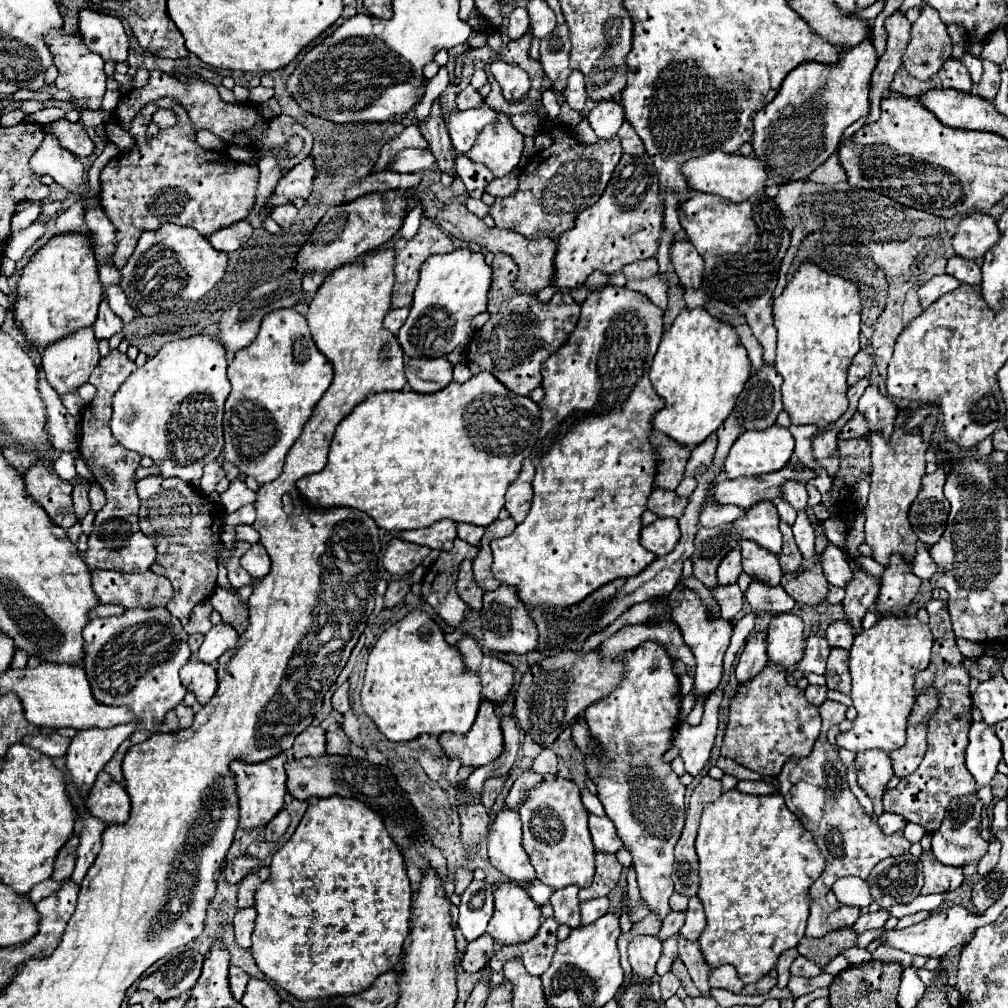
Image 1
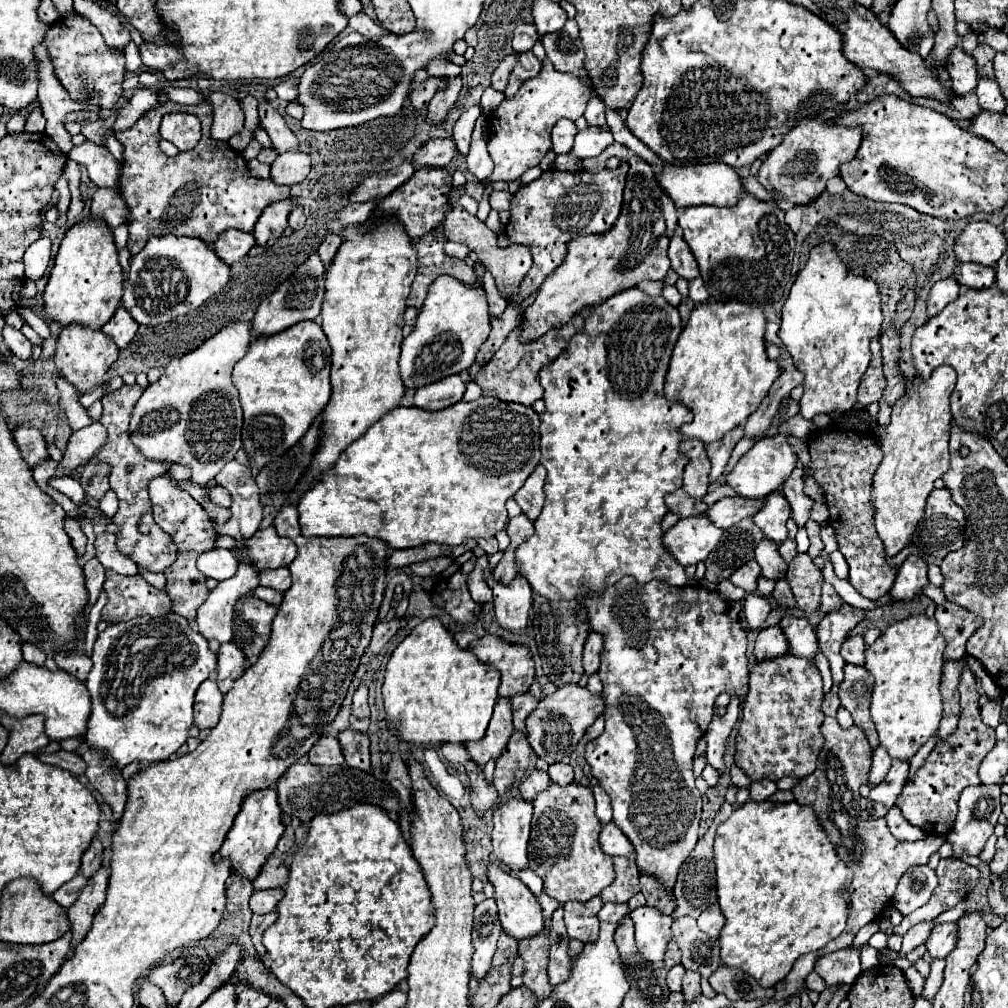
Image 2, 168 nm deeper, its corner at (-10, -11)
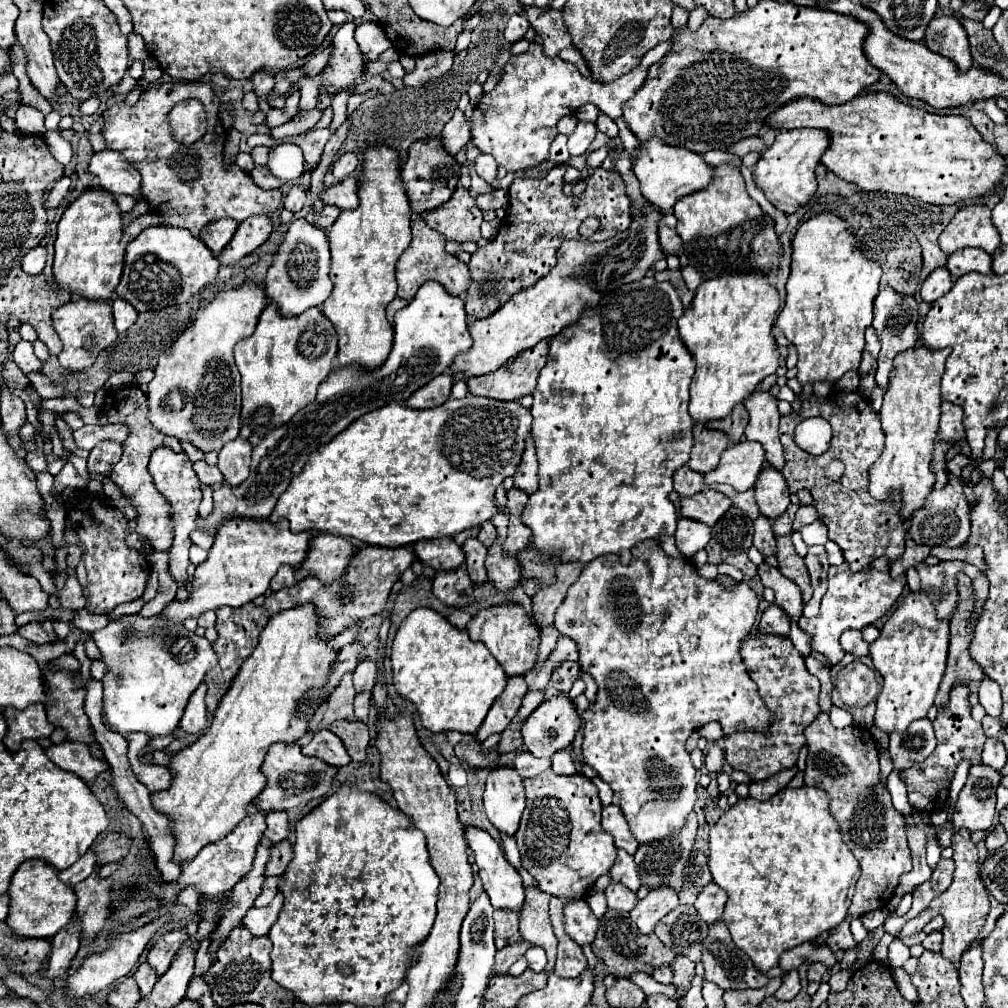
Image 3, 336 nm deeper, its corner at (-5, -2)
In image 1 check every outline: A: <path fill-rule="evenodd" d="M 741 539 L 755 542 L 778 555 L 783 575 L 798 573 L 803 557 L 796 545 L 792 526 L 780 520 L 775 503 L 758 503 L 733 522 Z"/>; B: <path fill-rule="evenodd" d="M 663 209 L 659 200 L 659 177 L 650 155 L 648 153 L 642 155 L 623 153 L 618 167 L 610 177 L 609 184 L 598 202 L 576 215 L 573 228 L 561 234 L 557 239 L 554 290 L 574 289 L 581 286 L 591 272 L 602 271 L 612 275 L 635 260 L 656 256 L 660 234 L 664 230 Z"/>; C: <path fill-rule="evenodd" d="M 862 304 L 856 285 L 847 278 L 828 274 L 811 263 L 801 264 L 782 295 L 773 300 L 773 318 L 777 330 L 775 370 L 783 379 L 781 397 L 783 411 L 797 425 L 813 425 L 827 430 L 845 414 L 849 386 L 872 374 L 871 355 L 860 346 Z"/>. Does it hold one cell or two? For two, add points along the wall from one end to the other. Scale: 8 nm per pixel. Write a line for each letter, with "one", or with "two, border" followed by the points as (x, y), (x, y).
A: two, border (781, 521), (778, 526), (782, 537), (782, 544), (778, 555)
B: one
C: two, border (860, 348), (851, 358), (846, 370), (846, 382), (849, 385)

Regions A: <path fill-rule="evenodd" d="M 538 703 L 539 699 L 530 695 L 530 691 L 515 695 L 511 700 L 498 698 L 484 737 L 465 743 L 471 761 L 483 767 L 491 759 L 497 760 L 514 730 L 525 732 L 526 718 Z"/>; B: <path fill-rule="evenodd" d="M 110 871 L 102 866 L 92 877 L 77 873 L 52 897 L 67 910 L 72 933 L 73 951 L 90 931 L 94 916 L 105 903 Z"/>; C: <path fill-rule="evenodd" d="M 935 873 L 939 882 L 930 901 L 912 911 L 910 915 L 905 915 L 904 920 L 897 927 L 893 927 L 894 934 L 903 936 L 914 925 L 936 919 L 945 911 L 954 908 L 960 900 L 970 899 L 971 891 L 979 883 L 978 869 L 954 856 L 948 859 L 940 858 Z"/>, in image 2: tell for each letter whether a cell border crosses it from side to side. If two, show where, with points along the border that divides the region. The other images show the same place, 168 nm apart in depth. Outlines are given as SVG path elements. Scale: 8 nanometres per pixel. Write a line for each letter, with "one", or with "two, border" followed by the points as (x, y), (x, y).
A: two, border (511, 700), (512, 725), (515, 729)
B: two, border (89, 878), (78, 894), (67, 910)
C: one

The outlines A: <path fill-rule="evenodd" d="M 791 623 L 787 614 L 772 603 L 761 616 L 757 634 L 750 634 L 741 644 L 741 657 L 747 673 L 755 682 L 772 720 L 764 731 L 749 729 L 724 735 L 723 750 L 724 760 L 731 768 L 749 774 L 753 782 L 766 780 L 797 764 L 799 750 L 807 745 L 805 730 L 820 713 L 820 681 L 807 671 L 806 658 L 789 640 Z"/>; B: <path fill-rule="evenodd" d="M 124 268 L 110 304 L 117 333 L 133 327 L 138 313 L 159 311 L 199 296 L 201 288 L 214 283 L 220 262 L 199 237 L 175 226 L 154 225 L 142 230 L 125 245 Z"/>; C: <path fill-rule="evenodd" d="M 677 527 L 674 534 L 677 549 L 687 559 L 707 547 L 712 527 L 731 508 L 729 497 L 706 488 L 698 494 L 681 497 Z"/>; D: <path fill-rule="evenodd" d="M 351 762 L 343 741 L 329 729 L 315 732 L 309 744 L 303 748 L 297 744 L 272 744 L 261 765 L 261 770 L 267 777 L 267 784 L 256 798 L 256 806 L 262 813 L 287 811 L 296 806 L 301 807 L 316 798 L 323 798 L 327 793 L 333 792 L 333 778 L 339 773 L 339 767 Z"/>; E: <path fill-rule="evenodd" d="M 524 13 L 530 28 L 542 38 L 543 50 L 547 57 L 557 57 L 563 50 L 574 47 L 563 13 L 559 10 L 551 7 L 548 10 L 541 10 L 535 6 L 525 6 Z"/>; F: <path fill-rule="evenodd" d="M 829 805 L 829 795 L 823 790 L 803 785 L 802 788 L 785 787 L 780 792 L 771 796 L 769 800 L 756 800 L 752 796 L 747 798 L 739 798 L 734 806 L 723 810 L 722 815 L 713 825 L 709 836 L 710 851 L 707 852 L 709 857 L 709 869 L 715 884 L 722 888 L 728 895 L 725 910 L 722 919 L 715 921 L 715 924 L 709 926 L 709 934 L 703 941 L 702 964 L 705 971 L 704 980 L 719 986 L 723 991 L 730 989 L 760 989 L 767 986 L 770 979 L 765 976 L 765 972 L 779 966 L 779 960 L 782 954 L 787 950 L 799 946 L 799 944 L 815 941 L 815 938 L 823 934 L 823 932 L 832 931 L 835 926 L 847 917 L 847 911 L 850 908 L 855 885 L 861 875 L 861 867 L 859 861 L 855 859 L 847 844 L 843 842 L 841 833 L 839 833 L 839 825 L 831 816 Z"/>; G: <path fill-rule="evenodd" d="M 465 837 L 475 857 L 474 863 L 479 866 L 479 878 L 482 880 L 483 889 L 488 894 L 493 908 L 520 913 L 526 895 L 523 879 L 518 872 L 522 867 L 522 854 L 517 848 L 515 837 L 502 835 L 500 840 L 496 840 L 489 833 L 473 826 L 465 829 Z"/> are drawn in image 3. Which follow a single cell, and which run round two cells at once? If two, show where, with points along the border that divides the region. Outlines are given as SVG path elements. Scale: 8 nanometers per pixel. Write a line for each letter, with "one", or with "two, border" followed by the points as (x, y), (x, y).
A: two, border (757, 633), (774, 633), (787, 636)
B: two, border (115, 296), (125, 300), (137, 313)
C: two, border (679, 516), (693, 518), (711, 527)
D: two, border (301, 748), (305, 754), (316, 756), (328, 764), (338, 767)
E: one
F: two, border (722, 919), (731, 940), (752, 961), (754, 967), (763, 973)
G: two, border (499, 840), (498, 842), (506, 859), (517, 871)

